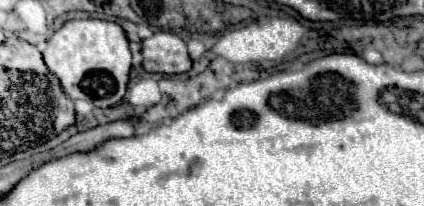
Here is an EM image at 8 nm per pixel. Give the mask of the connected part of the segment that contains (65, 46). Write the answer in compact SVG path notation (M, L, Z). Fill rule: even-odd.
M69 20L47 42L43 60L51 74L57 76L69 98L87 98L99 108L115 106L123 100L131 70L131 50L123 28L107 20Z

